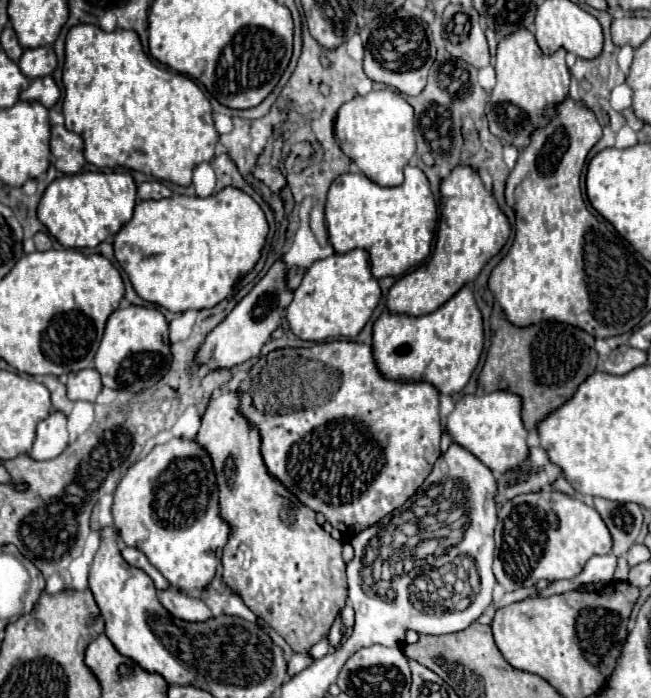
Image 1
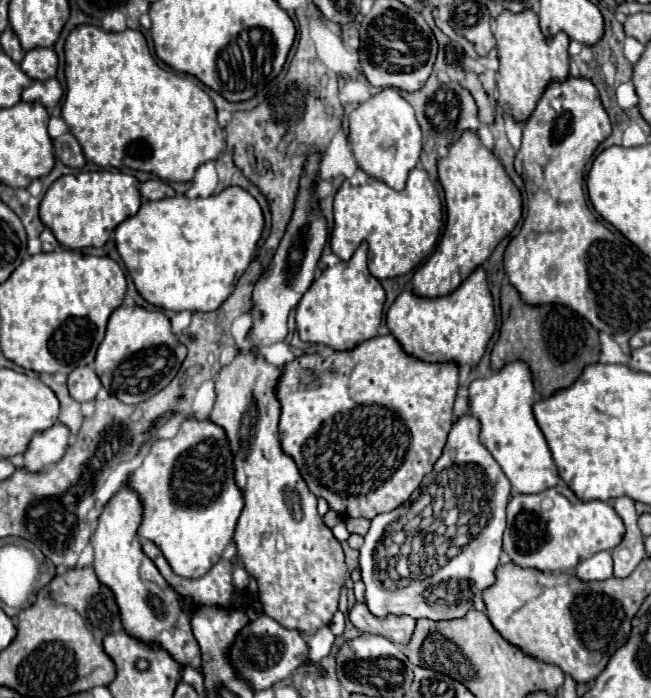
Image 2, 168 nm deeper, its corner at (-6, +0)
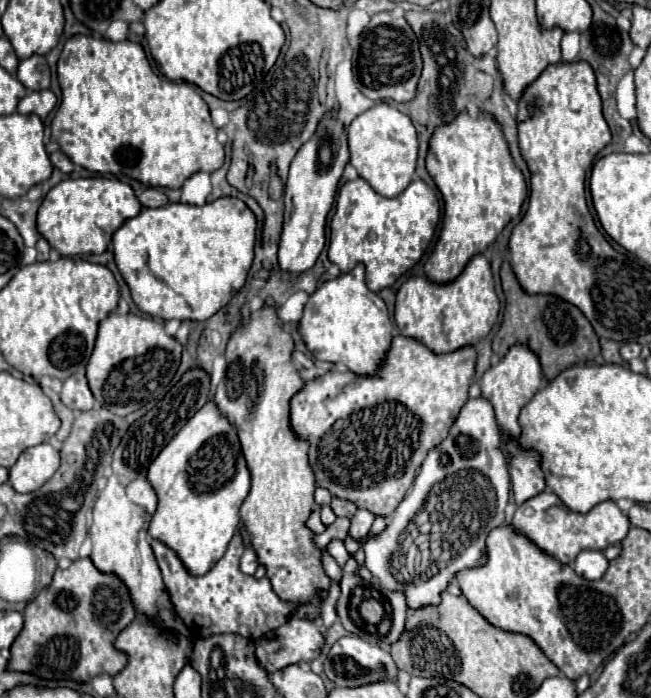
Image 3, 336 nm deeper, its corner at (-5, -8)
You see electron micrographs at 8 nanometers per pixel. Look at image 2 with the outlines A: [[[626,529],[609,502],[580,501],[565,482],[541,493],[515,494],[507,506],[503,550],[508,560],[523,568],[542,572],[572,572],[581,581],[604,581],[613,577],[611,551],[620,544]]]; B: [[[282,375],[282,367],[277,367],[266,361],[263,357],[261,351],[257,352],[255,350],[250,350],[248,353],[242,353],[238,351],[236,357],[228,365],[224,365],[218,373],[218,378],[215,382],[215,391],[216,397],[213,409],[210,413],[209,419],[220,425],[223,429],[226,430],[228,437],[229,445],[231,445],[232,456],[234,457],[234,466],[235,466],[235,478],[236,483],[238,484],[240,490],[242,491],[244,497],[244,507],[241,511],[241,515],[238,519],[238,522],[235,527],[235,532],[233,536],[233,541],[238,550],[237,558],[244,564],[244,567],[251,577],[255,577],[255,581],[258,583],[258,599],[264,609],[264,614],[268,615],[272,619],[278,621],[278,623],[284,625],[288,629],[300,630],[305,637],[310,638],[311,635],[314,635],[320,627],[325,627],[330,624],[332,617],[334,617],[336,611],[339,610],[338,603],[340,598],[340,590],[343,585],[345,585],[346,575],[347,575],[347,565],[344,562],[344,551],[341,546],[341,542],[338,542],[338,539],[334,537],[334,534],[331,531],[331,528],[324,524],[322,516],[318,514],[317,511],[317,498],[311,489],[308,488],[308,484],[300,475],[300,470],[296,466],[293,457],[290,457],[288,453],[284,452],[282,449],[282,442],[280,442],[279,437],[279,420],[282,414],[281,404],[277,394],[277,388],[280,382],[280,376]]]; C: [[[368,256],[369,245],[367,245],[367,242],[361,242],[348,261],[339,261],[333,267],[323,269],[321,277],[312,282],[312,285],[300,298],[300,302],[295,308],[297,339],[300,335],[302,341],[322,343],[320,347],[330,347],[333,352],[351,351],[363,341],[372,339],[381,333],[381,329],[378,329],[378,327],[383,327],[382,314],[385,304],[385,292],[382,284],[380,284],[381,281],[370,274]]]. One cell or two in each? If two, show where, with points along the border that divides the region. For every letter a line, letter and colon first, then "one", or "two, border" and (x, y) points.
A: two, border (610, 552), (608, 550), (598, 550), (588, 558), (584, 558), (572, 571)
B: one
C: one

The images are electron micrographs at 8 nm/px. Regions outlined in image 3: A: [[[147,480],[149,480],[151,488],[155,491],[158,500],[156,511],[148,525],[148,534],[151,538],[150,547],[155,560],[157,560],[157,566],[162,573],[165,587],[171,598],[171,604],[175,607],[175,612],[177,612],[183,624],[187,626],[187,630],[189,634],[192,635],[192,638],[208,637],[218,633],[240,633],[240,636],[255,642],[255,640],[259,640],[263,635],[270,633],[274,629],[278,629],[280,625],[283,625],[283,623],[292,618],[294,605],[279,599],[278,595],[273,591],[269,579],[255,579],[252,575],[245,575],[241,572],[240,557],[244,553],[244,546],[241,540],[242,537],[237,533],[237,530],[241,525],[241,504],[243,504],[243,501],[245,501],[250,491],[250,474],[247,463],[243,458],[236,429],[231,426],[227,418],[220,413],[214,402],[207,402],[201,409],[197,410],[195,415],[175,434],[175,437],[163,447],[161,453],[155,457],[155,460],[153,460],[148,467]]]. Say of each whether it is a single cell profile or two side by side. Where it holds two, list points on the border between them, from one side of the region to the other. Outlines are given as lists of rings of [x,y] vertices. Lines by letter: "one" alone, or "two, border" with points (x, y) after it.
A: two, border (237, 533), (216, 563), (198, 576), (193, 576), (168, 546), (160, 540), (151, 539)

